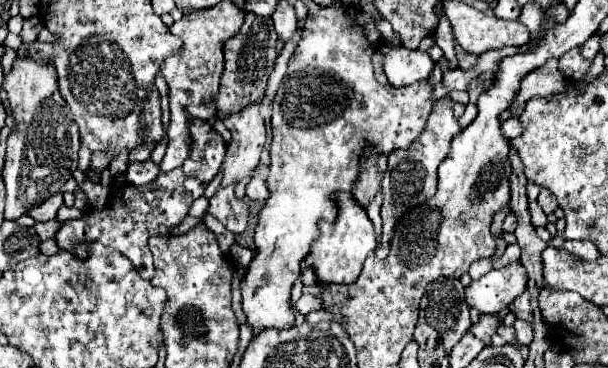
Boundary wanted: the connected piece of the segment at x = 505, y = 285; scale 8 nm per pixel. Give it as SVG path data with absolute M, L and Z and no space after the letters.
M520 261L502 269L492 269L466 287L466 301L484 315L496 315L526 289L526 269Z

